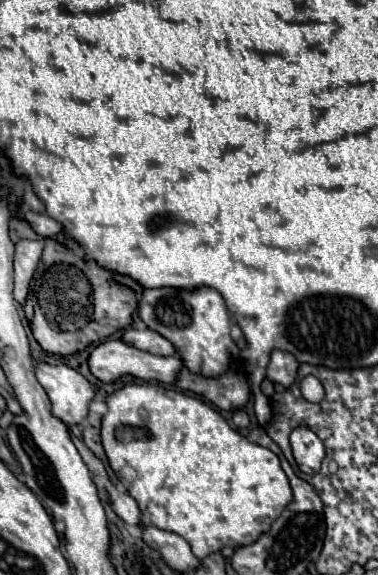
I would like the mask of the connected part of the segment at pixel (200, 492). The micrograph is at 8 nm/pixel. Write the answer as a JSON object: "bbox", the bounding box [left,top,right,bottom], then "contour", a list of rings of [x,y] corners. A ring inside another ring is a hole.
{"bbox":[102,384,292,558],"contour":[[[124,384],[122,388],[118,388],[116,392],[112,392],[108,398],[106,398],[106,406],[108,406],[108,412],[102,416],[102,446],[104,446],[104,450],[106,450],[106,456],[108,456],[108,464],[110,464],[110,468],[114,470],[114,474],[118,476],[118,480],[126,486],[126,490],[128,490],[128,494],[138,502],[138,508],[140,508],[140,512],[142,512],[142,522],[144,524],[152,524],[152,526],[156,526],[156,528],[160,528],[160,530],[168,530],[168,532],[174,532],[174,534],[178,534],[178,536],[182,536],[188,544],[190,544],[190,548],[192,548],[192,552],[194,552],[194,556],[196,558],[206,558],[208,554],[212,554],[212,552],[218,552],[220,548],[226,548],[226,546],[230,546],[230,548],[240,548],[240,546],[248,546],[248,544],[252,544],[252,542],[256,542],[256,538],[260,536],[260,534],[264,534],[264,532],[268,532],[270,530],[270,526],[272,526],[272,522],[282,514],[282,510],[284,510],[284,506],[288,506],[288,502],[292,502],[292,488],[290,488],[290,484],[288,484],[288,478],[286,478],[286,474],[284,474],[284,470],[280,468],[280,460],[278,460],[278,456],[274,454],[274,452],[270,452],[268,448],[264,448],[264,446],[258,446],[258,444],[254,444],[254,442],[250,442],[248,438],[244,438],[242,434],[238,434],[236,430],[232,430],[230,428],[230,424],[214,410],[214,408],[210,408],[206,402],[202,402],[202,400],[198,400],[198,398],[194,398],[194,396],[188,396],[188,394],[184,394],[184,392],[180,392],[180,390],[174,390],[174,388],[166,388],[166,386],[160,386],[160,384]],[[144,418],[146,418],[146,426],[150,428],[150,430],[154,430],[154,432],[150,432],[146,426],[124,426],[124,424],[144,424]],[[124,470],[134,470],[132,472],[132,478],[124,478]]]}

